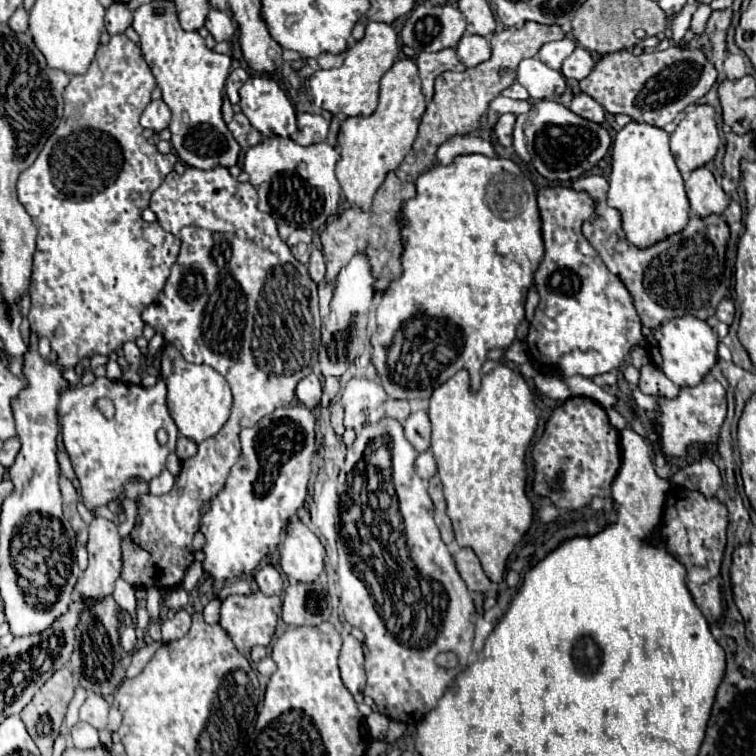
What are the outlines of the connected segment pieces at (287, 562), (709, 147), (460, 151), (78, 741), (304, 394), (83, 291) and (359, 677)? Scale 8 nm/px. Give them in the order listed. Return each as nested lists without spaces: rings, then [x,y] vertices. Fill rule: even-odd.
[[[297,517],[289,521],[285,541],[281,545],[281,569],[293,581],[313,583],[323,571],[325,547],[319,537]]]
[[[695,105],[677,123],[671,135],[671,153],[683,175],[713,161],[719,149],[715,111],[709,105]]]
[[[457,135],[439,147],[437,161],[439,165],[449,165],[457,155],[467,155],[467,153],[481,153],[487,157],[495,157],[495,149],[491,141],[485,141],[475,135]]]
[[[77,723],[71,729],[71,737],[73,737],[73,745],[77,749],[93,749],[99,745],[99,735],[97,729],[87,725],[87,723]]]
[[[315,373],[307,375],[299,385],[297,385],[297,399],[307,407],[315,409],[321,403],[321,381]]]
[[[111,35],[107,45],[99,45],[91,67],[87,69],[87,73],[83,75],[73,75],[69,85],[65,87],[63,99],[65,99],[65,115],[63,121],[59,123],[59,127],[55,129],[55,133],[47,139],[45,147],[41,149],[39,157],[35,159],[35,163],[25,169],[19,175],[17,181],[17,193],[19,193],[19,201],[21,205],[27,209],[27,213],[31,215],[35,227],[39,229],[37,235],[37,251],[33,255],[33,277],[31,277],[31,289],[29,289],[29,297],[31,297],[31,309],[29,309],[29,325],[31,329],[39,335],[39,337],[47,337],[51,341],[51,349],[57,351],[59,355],[59,365],[65,369],[75,367],[81,359],[85,357],[93,357],[93,355],[109,355],[115,349],[123,347],[123,343],[127,341],[137,341],[143,335],[143,319],[141,313],[147,305],[151,305],[151,301],[155,301],[155,297],[159,295],[159,291],[163,289],[167,277],[169,277],[169,269],[171,265],[177,261],[179,255],[179,247],[181,241],[167,233],[159,223],[147,223],[143,221],[141,213],[143,209],[149,207],[149,199],[151,199],[151,191],[155,191],[163,179],[173,171],[173,165],[177,161],[177,157],[173,153],[159,153],[157,145],[151,145],[145,137],[143,137],[143,127],[139,123],[139,117],[143,113],[143,109],[149,105],[151,101],[151,91],[155,89],[155,77],[149,69],[149,65],[145,63],[141,49],[127,39],[127,35]]]
[[[353,635],[343,637],[343,647],[339,653],[339,669],[345,687],[351,693],[361,693],[365,687],[365,671],[363,671],[363,649],[361,643]]]

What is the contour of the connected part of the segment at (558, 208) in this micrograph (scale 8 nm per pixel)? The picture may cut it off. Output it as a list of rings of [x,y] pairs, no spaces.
[[[545,187],[537,193],[537,205],[541,215],[541,235],[545,245],[543,261],[535,273],[535,285],[541,295],[541,303],[535,309],[535,317],[531,321],[527,333],[529,355],[535,355],[535,361],[545,367],[553,367],[559,377],[581,375],[593,379],[595,375],[619,369],[625,361],[625,355],[643,339],[641,321],[633,307],[633,299],[625,285],[615,277],[595,253],[593,245],[583,237],[581,225],[585,219],[595,217],[593,199],[571,187]]]

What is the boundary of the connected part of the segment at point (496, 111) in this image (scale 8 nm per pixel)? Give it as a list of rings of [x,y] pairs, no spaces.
[[[499,95],[497,99],[493,99],[489,103],[489,115],[493,115],[493,117],[501,117],[503,113],[519,115],[519,113],[527,113],[529,109],[531,109],[529,101],[515,101],[515,99],[509,99],[503,95]]]

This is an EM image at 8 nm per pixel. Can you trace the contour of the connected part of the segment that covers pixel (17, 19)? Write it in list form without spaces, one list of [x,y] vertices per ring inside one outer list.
[[[19,7],[13,15],[11,15],[11,19],[9,19],[9,27],[13,29],[13,31],[27,31],[27,19],[29,19],[29,13],[23,9],[23,7]]]

